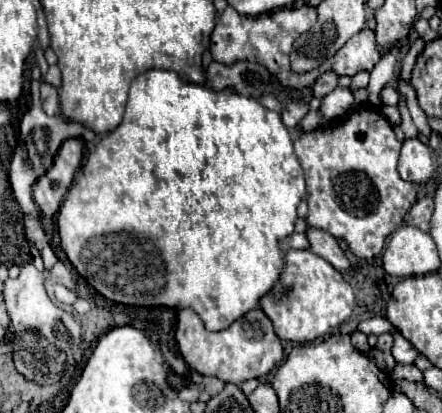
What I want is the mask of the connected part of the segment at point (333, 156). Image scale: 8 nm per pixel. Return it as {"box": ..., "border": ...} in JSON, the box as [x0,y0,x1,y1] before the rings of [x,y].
{"box":[291,107,417,259],"border":[[[361,107],[333,129],[317,129],[313,133],[291,131],[291,135],[295,155],[305,171],[307,181],[307,223],[315,229],[331,233],[337,239],[345,239],[349,243],[349,249],[361,259],[371,259],[379,255],[385,245],[385,239],[391,235],[395,225],[403,223],[411,205],[417,201],[417,185],[411,181],[403,181],[397,173],[401,141],[395,137],[389,121],[381,117],[379,111]]]}

